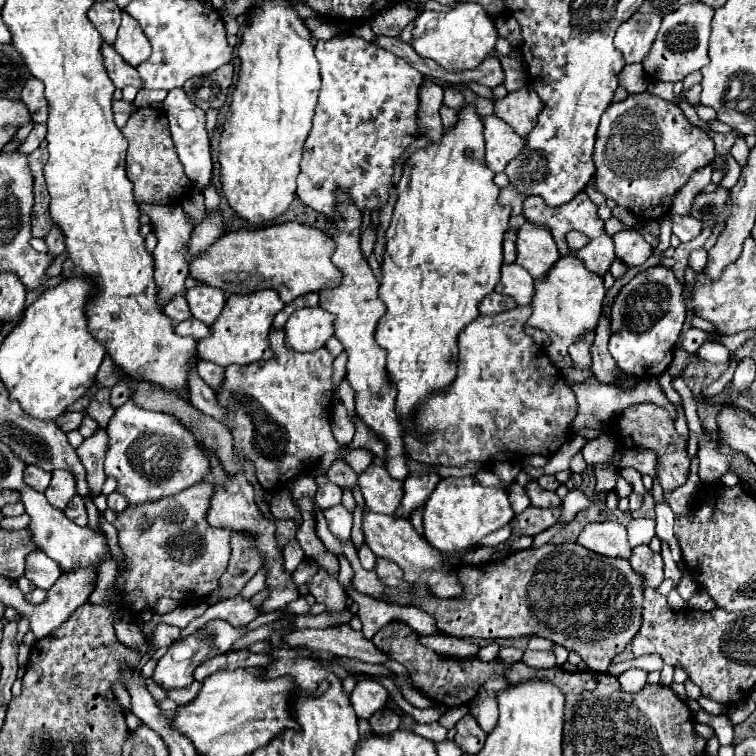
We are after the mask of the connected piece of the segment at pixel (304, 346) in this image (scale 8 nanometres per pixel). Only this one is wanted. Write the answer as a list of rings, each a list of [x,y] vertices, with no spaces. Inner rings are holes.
[[[302,308],[296,310],[286,326],[286,346],[296,352],[312,352],[326,344],[326,340],[334,334],[332,328],[334,314],[322,310],[322,308]]]

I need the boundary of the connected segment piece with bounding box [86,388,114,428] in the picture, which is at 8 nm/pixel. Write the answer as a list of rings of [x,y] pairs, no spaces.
[[[100,388],[100,392],[92,398],[86,412],[88,412],[90,418],[94,418],[96,422],[100,422],[106,428],[108,420],[114,414],[114,406],[110,404],[110,388]]]

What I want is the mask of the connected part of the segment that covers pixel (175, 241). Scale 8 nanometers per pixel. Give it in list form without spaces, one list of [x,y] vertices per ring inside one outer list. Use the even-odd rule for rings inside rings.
[[[138,204],[142,214],[148,214],[150,220],[156,224],[156,238],[158,238],[158,246],[154,248],[154,264],[156,264],[156,282],[158,282],[158,304],[166,306],[174,296],[182,296],[186,286],[184,280],[188,276],[188,266],[184,260],[186,254],[186,240],[190,240],[190,232],[192,232],[192,224],[190,220],[184,216],[182,206],[180,204],[172,204],[172,206],[154,206],[154,204]]]

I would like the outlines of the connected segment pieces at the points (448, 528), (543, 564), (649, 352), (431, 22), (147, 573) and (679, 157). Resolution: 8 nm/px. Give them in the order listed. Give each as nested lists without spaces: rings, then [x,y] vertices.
[[[444,478],[424,506],[424,538],[440,552],[474,550],[488,534],[514,518],[504,488],[484,488],[468,478]]]
[[[544,544],[508,554],[498,564],[462,566],[458,576],[464,584],[464,594],[458,600],[440,600],[434,596],[420,596],[416,604],[436,618],[438,630],[456,638],[516,638],[516,636],[542,636],[554,644],[576,652],[594,672],[606,672],[612,658],[620,654],[626,644],[636,636],[642,624],[644,584],[642,576],[630,568],[630,560],[598,556],[580,544]]]
[[[654,266],[638,272],[614,298],[612,304],[612,336],[610,354],[616,364],[638,380],[656,378],[672,362],[672,350],[686,318],[684,284],[672,268]]]
[[[458,2],[448,12],[422,12],[416,20],[410,44],[420,56],[432,58],[442,68],[462,72],[478,68],[480,62],[494,50],[496,40],[498,32],[488,12],[476,2]]]
[[[198,482],[176,496],[160,498],[156,502],[146,502],[134,508],[126,508],[118,514],[114,528],[118,530],[118,542],[124,552],[126,572],[118,576],[118,588],[124,592],[121,607],[133,614],[140,614],[148,608],[154,608],[156,600],[162,596],[174,598],[182,604],[190,600],[202,600],[214,588],[218,588],[220,576],[228,568],[230,560],[230,530],[228,528],[212,528],[206,522],[206,512],[210,506],[210,498],[214,494],[214,486],[210,482]]]
[[[648,92],[628,94],[626,100],[612,102],[600,118],[594,146],[596,172],[592,186],[606,198],[612,198],[618,206],[628,208],[638,220],[660,220],[670,212],[674,194],[688,182],[692,172],[708,166],[712,160],[714,160],[712,138],[704,130],[692,126],[678,108],[678,104],[662,100]]]

